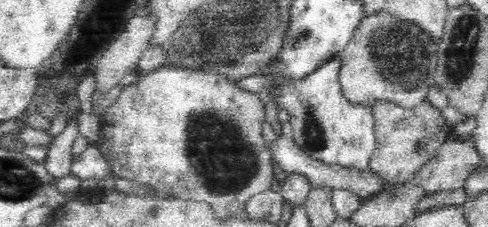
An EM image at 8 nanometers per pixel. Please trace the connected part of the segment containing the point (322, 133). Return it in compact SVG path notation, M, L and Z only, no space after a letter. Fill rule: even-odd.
M337 52L331 60L319 64L313 72L298 79L270 72L248 76L237 81L237 84L250 92L273 98L280 108L285 108L289 112L292 138L312 158L326 164L367 170L376 145L373 109L372 106L356 104L344 96L344 89L339 81L342 62L342 52Z

